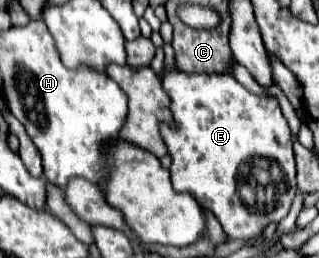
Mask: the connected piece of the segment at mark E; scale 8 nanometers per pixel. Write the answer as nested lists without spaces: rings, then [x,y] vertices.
[[[165,43],[163,51],[165,51],[165,61],[163,61],[165,73],[161,77],[161,83],[171,99],[169,111],[173,115],[173,127],[169,123],[161,123],[161,137],[173,159],[169,171],[171,171],[171,181],[175,191],[191,193],[201,207],[209,209],[219,219],[223,231],[231,239],[247,239],[259,233],[261,229],[265,229],[267,223],[281,221],[289,213],[297,187],[295,187],[295,155],[293,155],[291,131],[289,131],[287,119],[281,113],[277,99],[247,91],[241,83],[237,83],[227,73],[187,75],[175,67],[175,55],[171,45]]]

